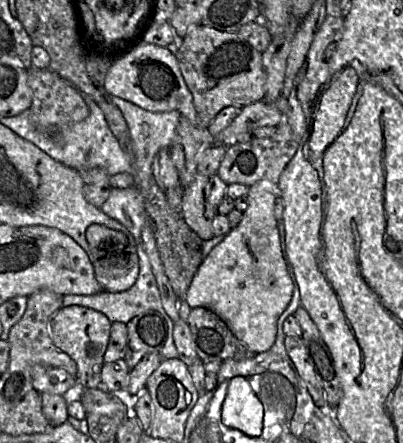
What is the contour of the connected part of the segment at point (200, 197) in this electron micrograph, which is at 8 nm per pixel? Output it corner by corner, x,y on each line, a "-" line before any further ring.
196,173
194,181
185,187
179,212
190,227
204,242
214,238
212,221
218,215
218,207
211,205
205,189
210,178

